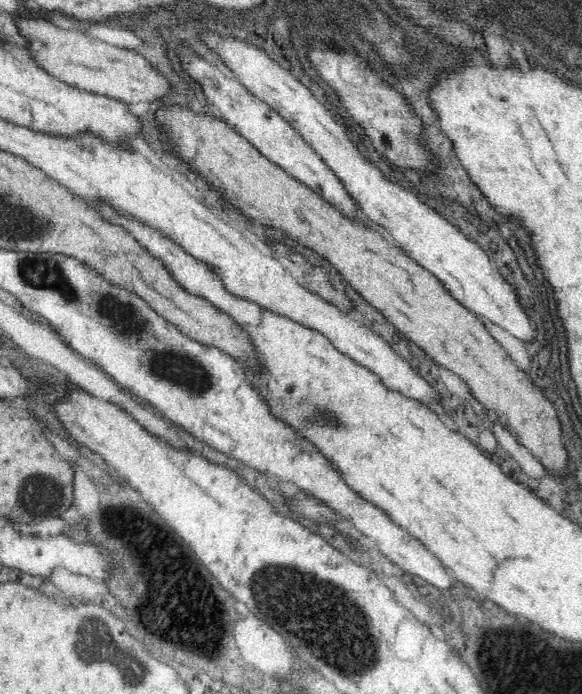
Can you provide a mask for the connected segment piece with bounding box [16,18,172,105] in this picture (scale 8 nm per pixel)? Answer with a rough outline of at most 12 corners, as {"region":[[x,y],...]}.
{"region":[[16,18],[35,63],[126,104],[171,84],[133,49]]}

